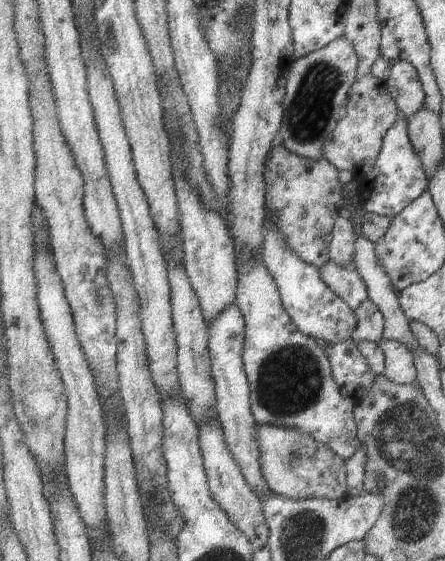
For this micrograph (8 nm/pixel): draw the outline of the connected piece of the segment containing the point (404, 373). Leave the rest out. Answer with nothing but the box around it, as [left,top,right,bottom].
[379,339,418,385]

